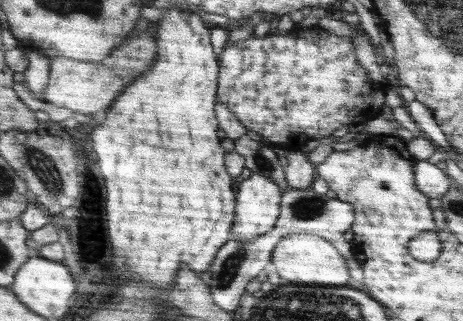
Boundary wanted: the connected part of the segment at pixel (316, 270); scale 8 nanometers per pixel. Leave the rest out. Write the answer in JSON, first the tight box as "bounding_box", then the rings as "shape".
{"bounding_box":[270,234,348,286],"shape":[[[288,234],[283,236],[272,251],[270,262],[278,276],[284,280],[280,286],[287,286],[291,282],[320,282],[320,284],[334,284],[342,286],[348,282],[348,266],[340,252],[324,239],[316,234]]]}

